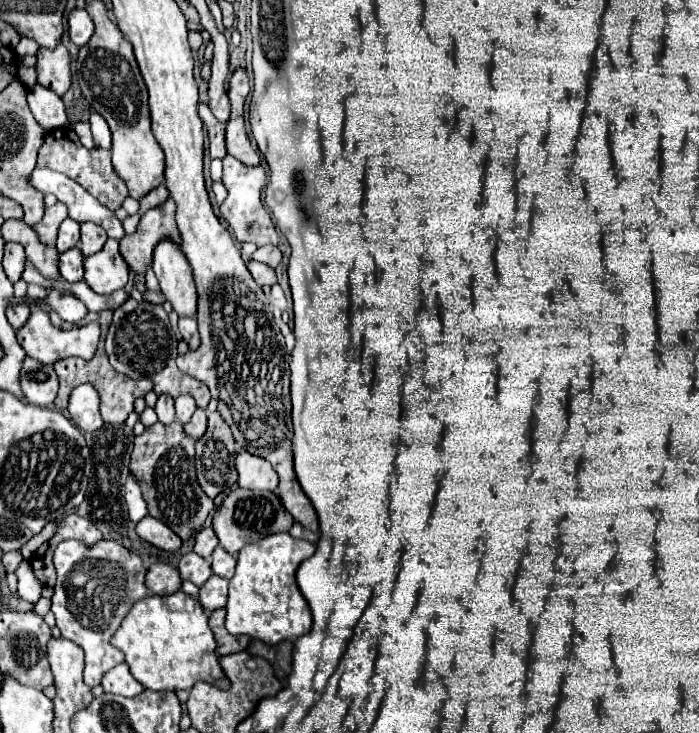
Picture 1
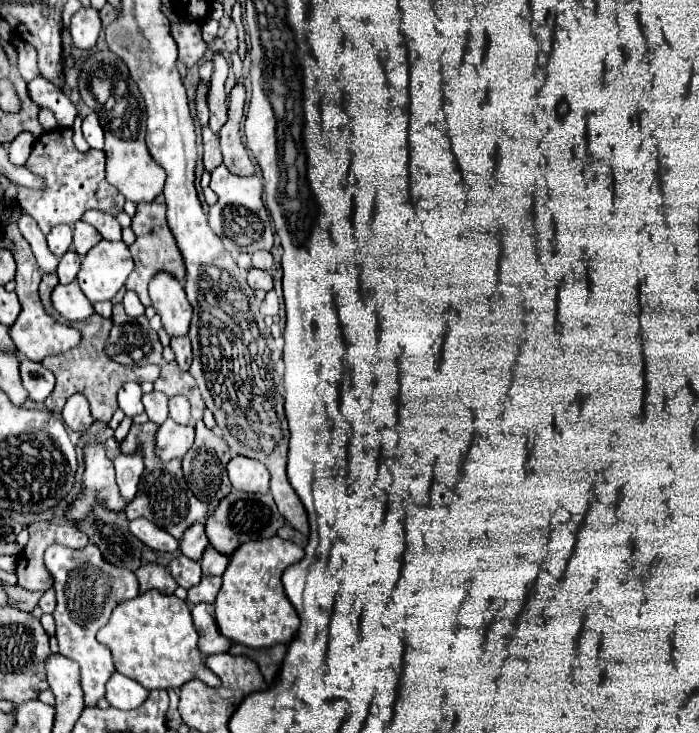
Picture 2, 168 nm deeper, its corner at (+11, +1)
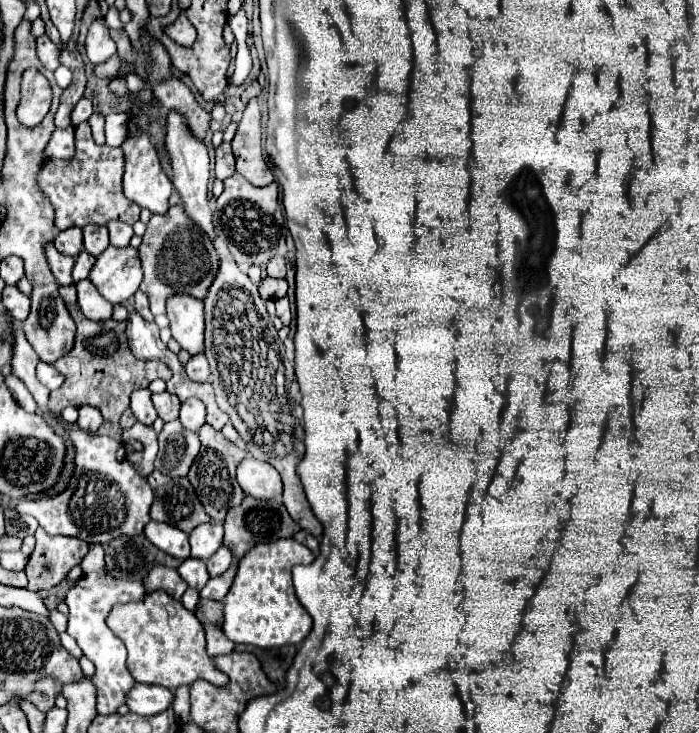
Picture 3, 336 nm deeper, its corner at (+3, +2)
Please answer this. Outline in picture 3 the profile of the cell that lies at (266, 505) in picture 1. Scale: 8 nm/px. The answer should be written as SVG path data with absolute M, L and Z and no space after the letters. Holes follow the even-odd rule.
M247 495L239 507L233 507L233 509L227 511L223 545L231 549L235 559L241 559L253 545L271 543L271 541L277 541L277 539L283 539L283 537L291 537L299 529L301 527L289 517L289 513L287 513L287 509L283 507L281 501L275 501L275 499L261 501L261 499Z

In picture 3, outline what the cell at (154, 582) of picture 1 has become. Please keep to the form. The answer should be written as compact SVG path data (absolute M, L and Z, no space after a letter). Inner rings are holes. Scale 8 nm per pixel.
M155 565L149 571L149 575L145 577L145 589L147 589L147 593L153 593L153 591L161 589L161 591L169 593L171 597L181 599L181 595L185 593L187 585L185 585L185 581L181 581L181 575L175 569Z

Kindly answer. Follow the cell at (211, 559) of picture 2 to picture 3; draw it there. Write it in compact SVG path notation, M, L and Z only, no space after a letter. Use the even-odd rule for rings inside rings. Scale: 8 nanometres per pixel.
M221 547L221 549L213 555L213 557L209 557L209 559L207 559L207 569L209 569L209 575L211 575L211 577L217 577L217 575L225 573L225 571L229 569L231 561L233 561L233 557L231 557L229 549Z

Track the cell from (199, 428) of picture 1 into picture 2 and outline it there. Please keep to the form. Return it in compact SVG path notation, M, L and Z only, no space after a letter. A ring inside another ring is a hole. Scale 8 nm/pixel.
M167 418L155 434L157 456L163 462L169 462L173 458L181 460L187 454L187 450L193 446L193 438L195 438L193 426L181 426L171 418Z

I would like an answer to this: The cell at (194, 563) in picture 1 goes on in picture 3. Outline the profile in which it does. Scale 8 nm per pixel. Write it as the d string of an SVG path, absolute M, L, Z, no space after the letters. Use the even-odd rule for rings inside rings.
M185 559L179 567L179 575L189 583L189 587L201 591L209 579L209 573L207 573L207 567L205 567L205 561L201 559Z

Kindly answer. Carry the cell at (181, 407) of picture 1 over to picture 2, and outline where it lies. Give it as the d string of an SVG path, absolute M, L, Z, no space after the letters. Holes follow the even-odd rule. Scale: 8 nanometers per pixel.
M173 396L169 400L169 416L177 424L191 424L191 412L189 412L189 402L183 396Z

